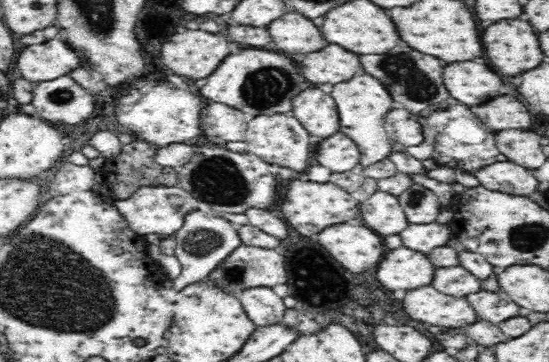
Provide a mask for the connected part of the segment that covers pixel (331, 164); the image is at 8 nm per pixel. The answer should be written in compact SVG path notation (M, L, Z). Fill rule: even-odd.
M338 131L316 144L313 161L331 173L343 173L359 168L360 152L354 140Z

